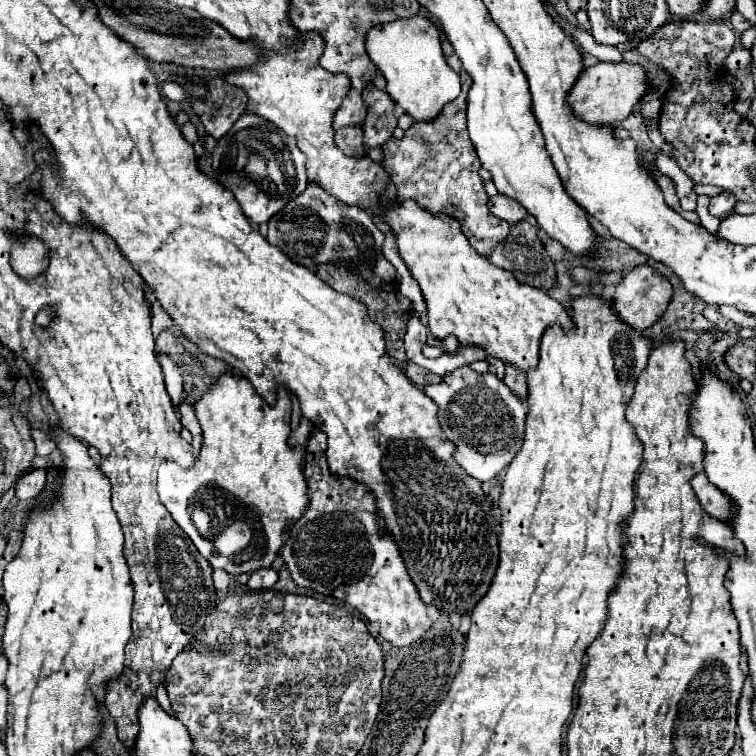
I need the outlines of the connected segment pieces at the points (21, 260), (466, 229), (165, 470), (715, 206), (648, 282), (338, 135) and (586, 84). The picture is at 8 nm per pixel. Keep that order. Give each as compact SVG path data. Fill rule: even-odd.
M17 234L17 240L11 246L11 268L25 280L45 274L49 266L49 248L41 238Z
M463 78L463 90L461 96L453 102L449 102L443 112L433 120L433 122L415 122L401 140L389 140L383 146L383 162L381 166L387 170L387 174L393 178L393 182L397 184L397 200L395 202L403 202L403 200L415 200L423 210L431 212L431 214L447 214L451 218L455 218L461 224L463 234L467 236L467 240L471 242L471 246L485 258L491 256L493 248L503 242L509 236L511 226L507 222L501 222L499 218L495 218L489 208L487 208L487 200L489 196L485 194L485 186L481 176L477 174L481 164L479 158L475 154L475 146L469 140L467 134L467 92L469 92L471 80Z
M223 374L205 392L201 400L195 402L195 414L203 426L203 448L197 462L191 468L181 468L173 462L159 466L157 492L165 508L171 512L175 524L191 538L195 548L211 564L211 568L225 570L231 576L251 574L259 568L271 568L279 556L281 546L285 546L285 532L291 524L305 514L309 506L307 482L303 476L303 448L291 450L287 440L291 434L291 400L287 390L279 390L277 404L269 406L254 390L251 382L239 374ZM205 510L209 514L209 530L199 530L193 512Z
M725 192L725 194L721 194L721 196L711 198L711 216L721 218L721 214L727 214L732 211L736 203L737 200L731 192Z
M637 266L617 284L617 290L615 290L615 296L611 302L613 302L615 314L621 318L621 322L625 322L627 326L631 326L637 332L643 332L645 328L653 326L659 320L659 316L665 312L671 294L673 294L673 288L667 278L663 278L659 272L655 272L649 266Z
M349 126L349 128L337 130L335 132L335 144L347 156L361 156L361 154L365 154L363 128L361 126Z
M599 62L597 66L591 66L581 74L581 78L569 92L567 102L573 112L589 124L617 124L635 110L649 88L651 80L643 66L627 62Z

